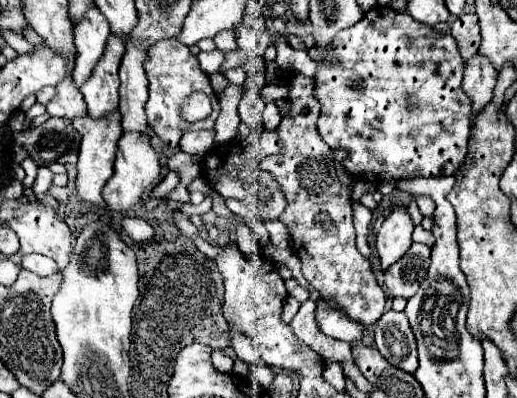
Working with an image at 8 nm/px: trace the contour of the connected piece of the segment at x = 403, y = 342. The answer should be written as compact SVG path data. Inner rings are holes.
M386 311L374 325L376 347L384 355L384 359L408 373L414 373L418 367L416 355L416 339L408 325L404 313Z

